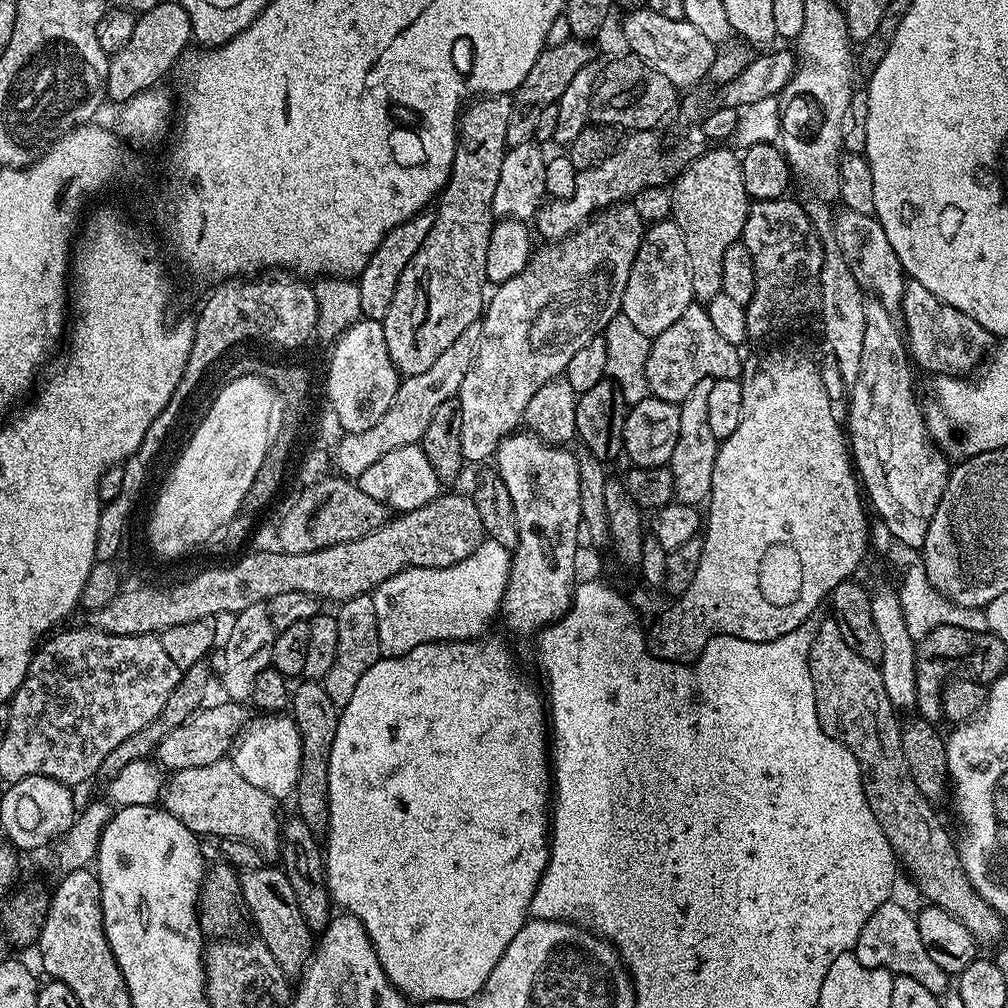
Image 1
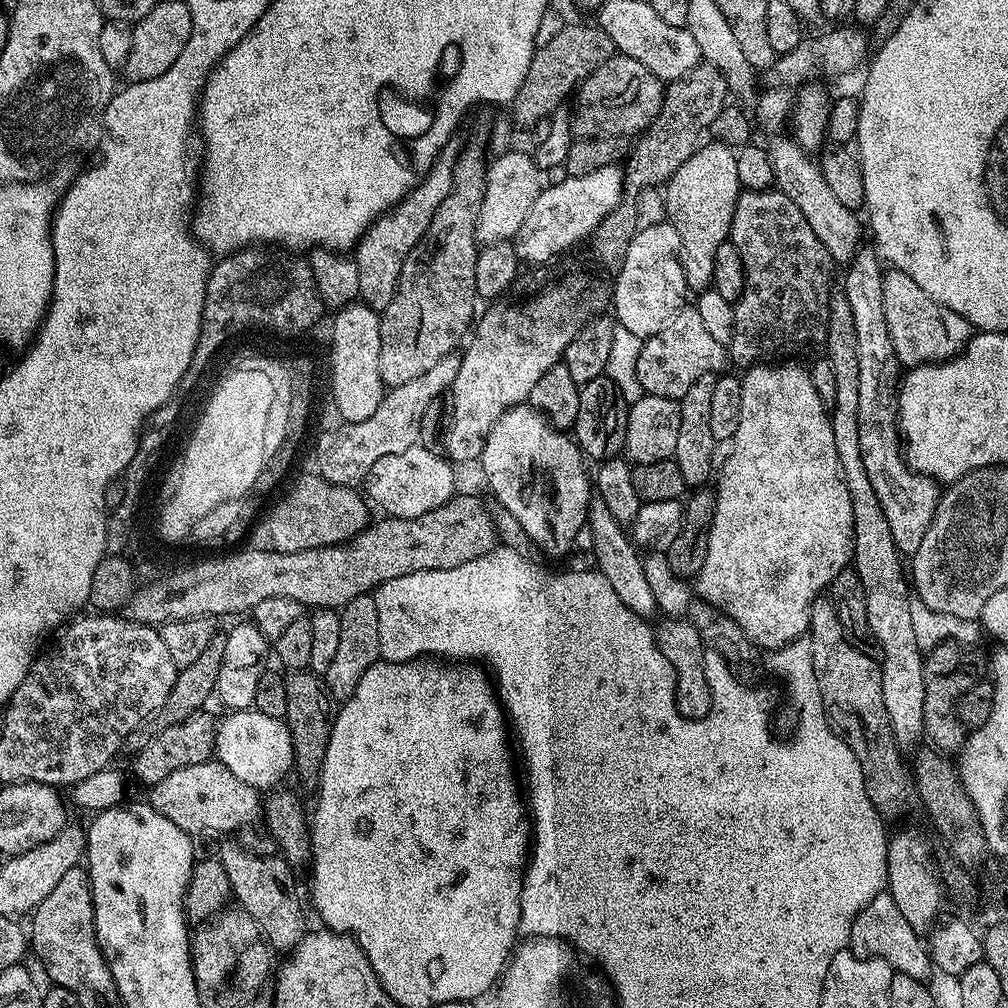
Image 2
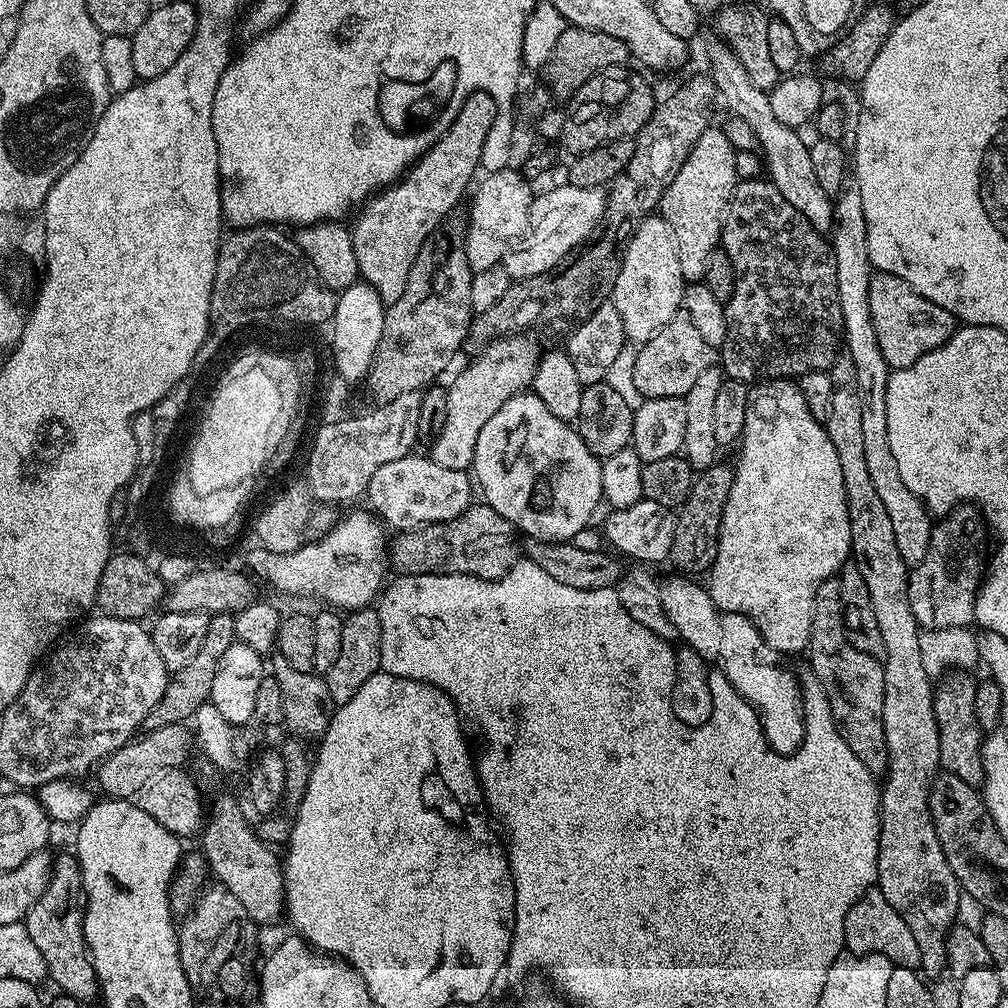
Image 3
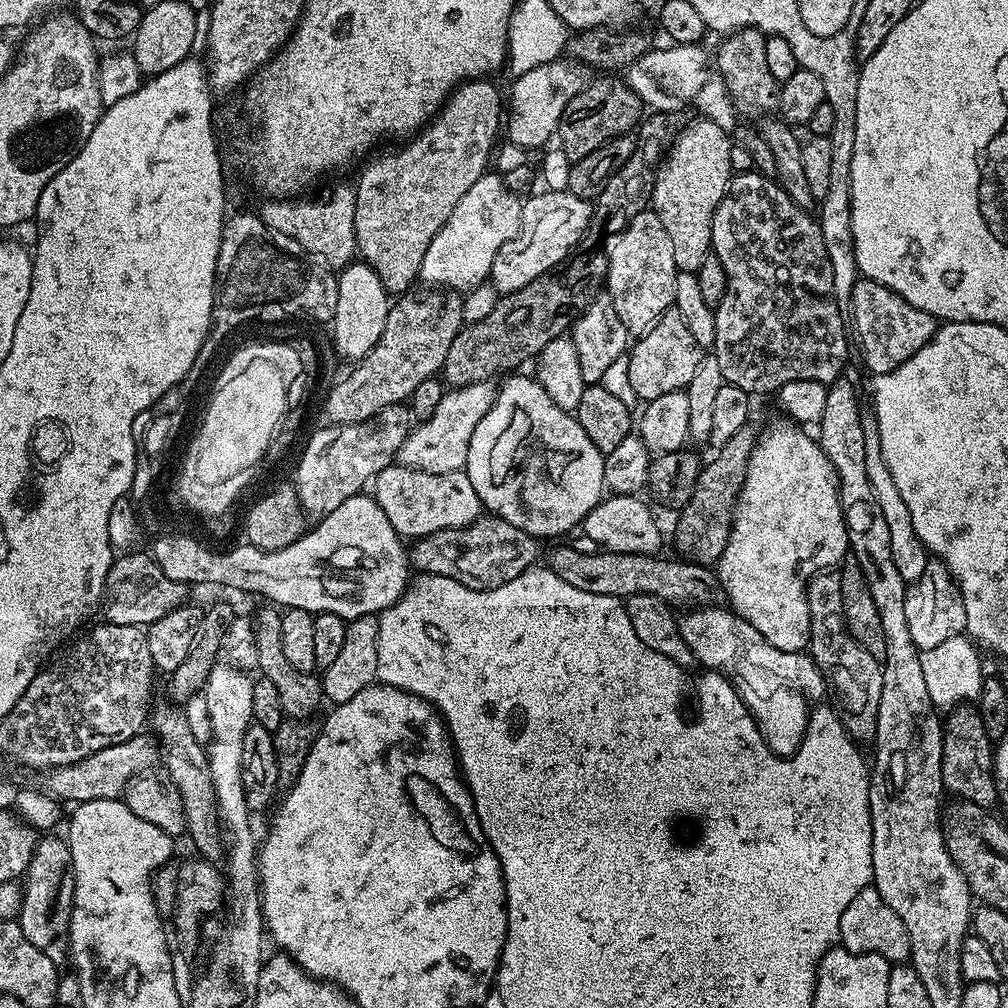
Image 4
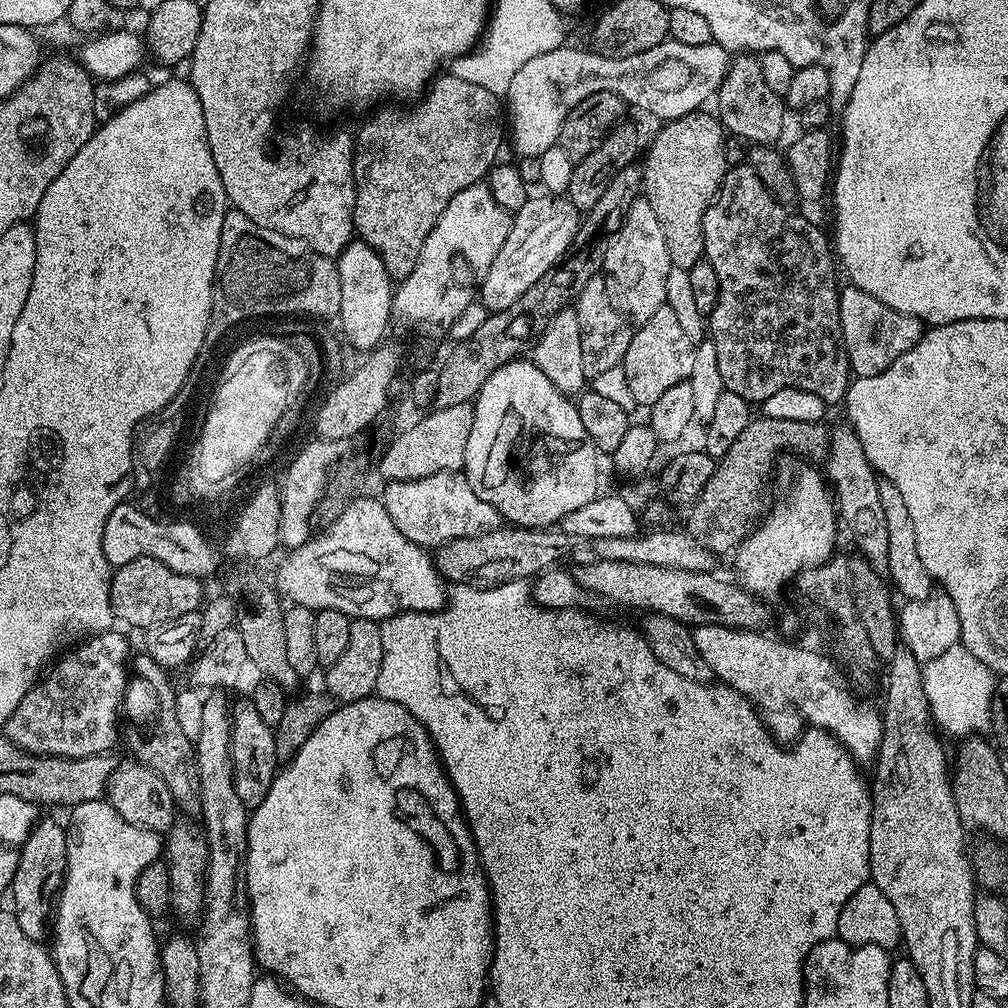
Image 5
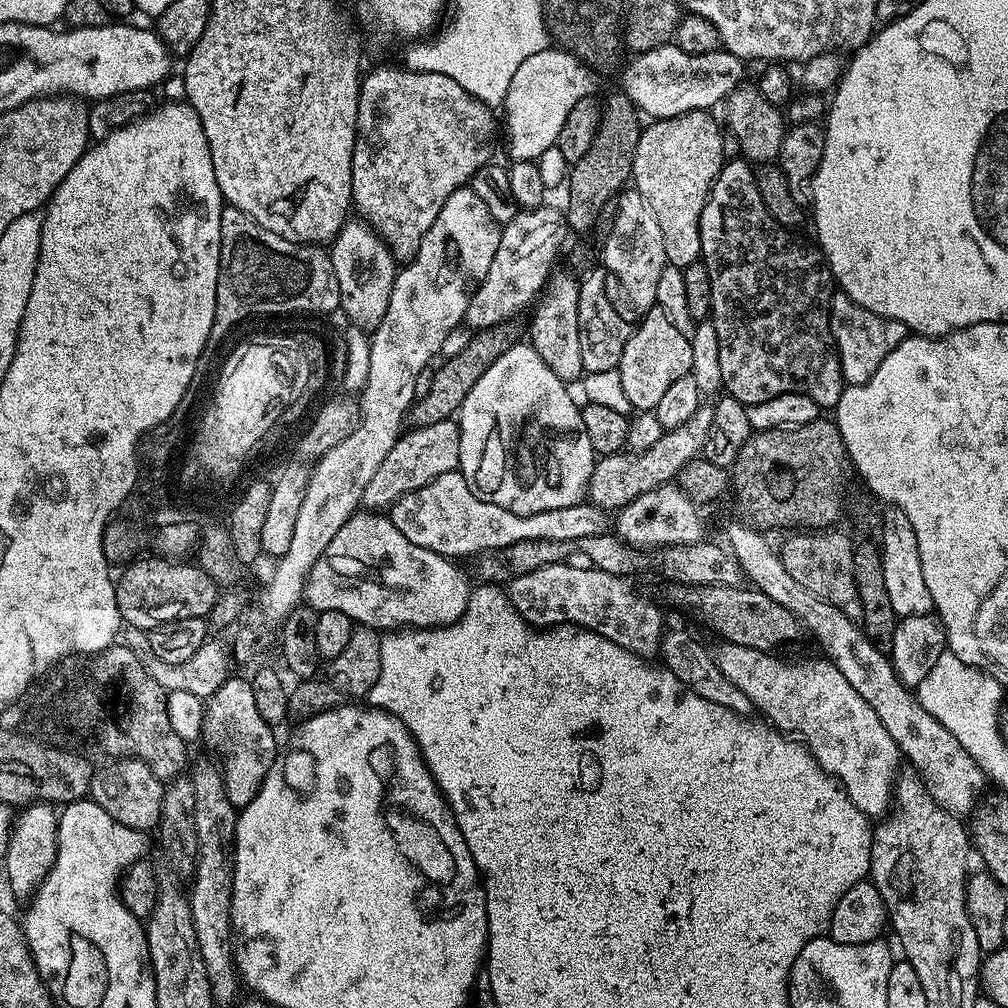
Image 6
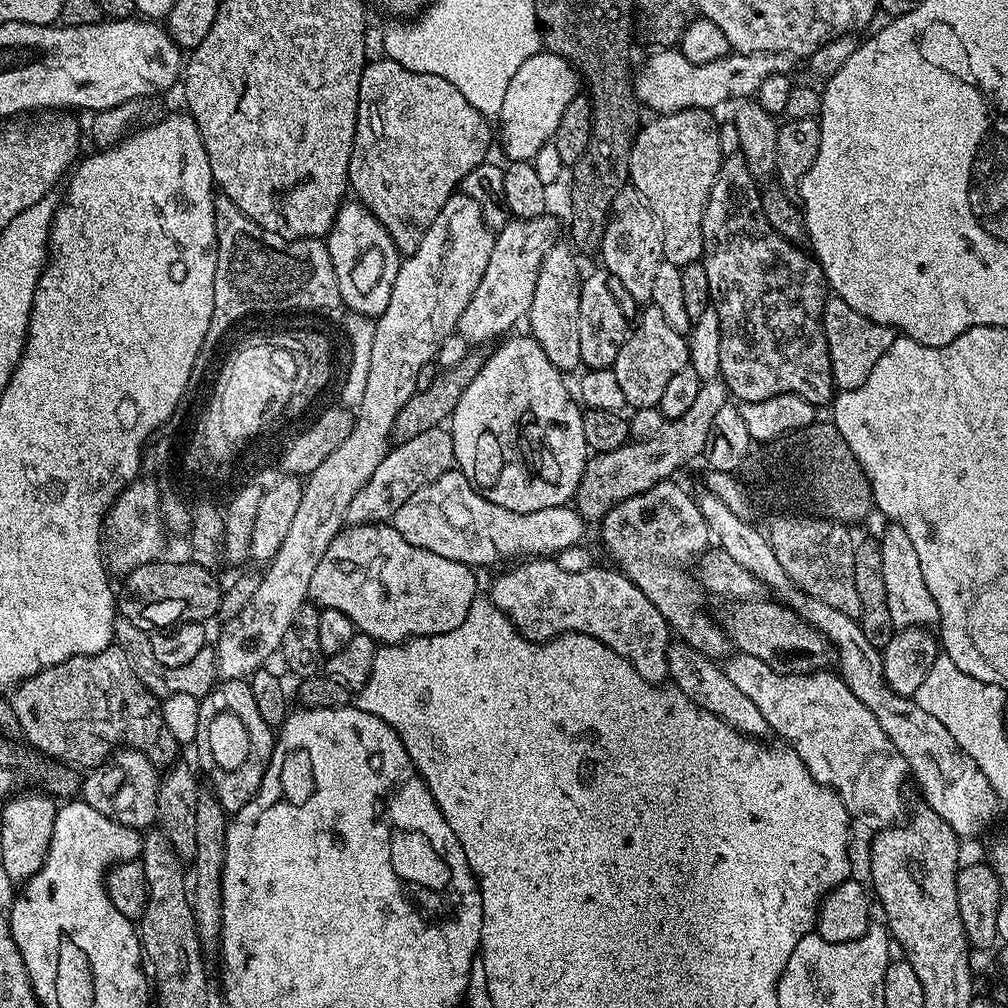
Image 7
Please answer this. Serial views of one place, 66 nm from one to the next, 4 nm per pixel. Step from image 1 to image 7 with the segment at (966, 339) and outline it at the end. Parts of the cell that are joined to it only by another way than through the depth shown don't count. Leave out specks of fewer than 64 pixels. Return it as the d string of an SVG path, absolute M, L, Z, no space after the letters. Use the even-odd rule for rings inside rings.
M829 295L824 302L824 333L828 343L828 356L832 360L832 383L837 389L849 392L862 382L878 366L878 358L890 350L898 335L896 329L874 322L846 306L838 295Z

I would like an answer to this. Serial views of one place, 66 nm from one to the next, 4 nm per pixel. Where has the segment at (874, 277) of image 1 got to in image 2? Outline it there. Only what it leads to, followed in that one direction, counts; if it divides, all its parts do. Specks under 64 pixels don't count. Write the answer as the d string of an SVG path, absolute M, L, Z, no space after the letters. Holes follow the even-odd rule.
M776 134L771 137L772 141L766 144L768 149L768 157L770 158L770 166L774 166L774 184L779 192L786 194L786 198L790 198L790 202L794 202L794 206L798 206L798 210L802 210L802 218L806 218L806 222L810 222L810 230L814 230L814 234L818 234L818 242L822 242L822 246L826 246L826 250L832 255L833 261L843 262L851 261L861 247L860 241L860 224L862 228L862 220L860 220L853 209L842 206L842 202L838 202L838 198L834 198L834 193L830 191L830 185L826 182L826 178L822 178L822 170L819 163L815 159L812 160L809 153L796 143L788 134Z

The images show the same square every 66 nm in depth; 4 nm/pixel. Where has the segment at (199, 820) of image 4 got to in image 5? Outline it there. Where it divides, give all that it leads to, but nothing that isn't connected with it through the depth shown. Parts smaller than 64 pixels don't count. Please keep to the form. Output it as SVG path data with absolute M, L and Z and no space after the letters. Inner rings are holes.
M141 654L134 660L134 675L128 681L124 692L123 719L132 727L136 736L144 736L144 741L136 748L135 759L145 764L166 786L170 786L172 801L184 814L196 814L200 811L200 783L198 782L198 766L196 765L196 746L186 736L175 713L177 689L167 680L165 669L158 666L152 657Z

